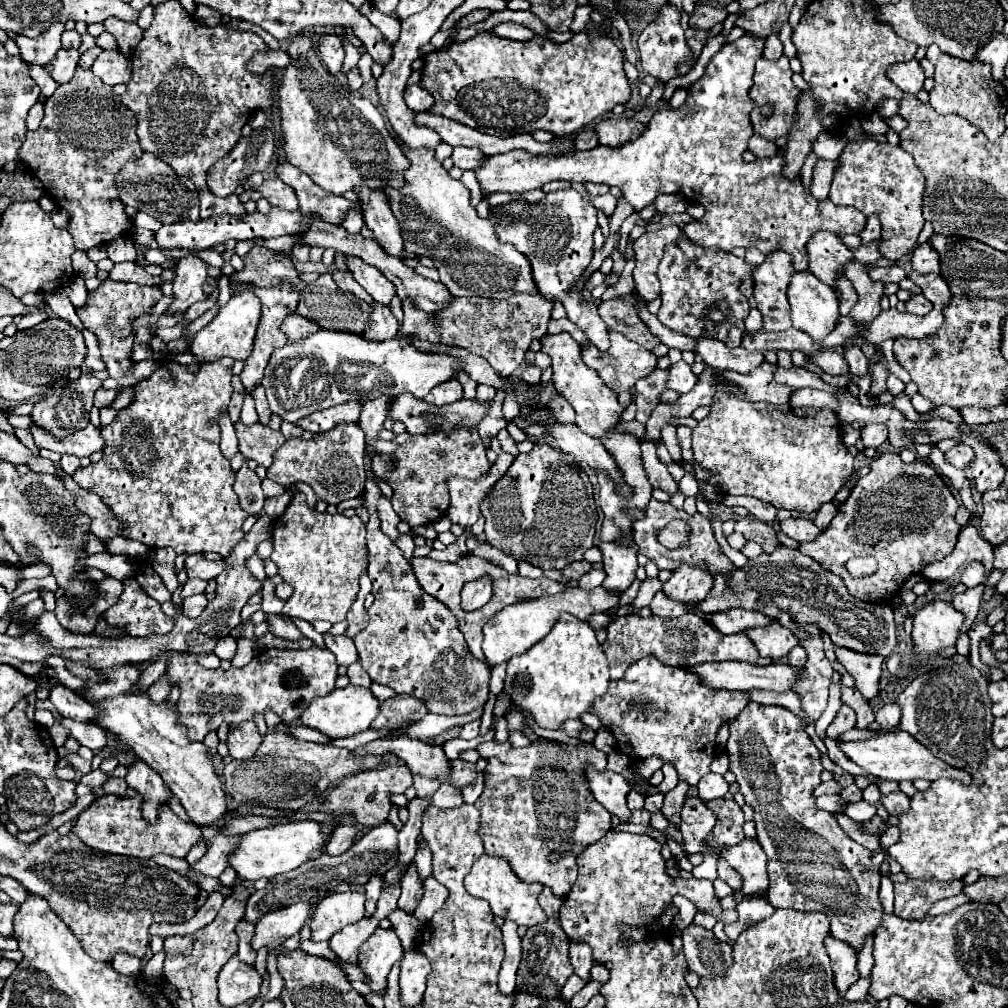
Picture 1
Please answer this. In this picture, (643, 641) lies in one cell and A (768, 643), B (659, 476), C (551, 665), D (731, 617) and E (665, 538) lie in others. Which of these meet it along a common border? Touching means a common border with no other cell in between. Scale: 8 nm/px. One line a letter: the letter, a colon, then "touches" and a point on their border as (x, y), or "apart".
A: touches (753, 644)
B: apart
C: touches (605, 655)
D: touches (721, 631)
E: apart

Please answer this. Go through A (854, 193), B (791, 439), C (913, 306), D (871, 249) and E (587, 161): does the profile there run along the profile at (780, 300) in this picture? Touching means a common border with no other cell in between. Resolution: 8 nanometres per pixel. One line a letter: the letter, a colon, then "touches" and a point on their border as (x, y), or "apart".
A: apart
B: apart
C: apart
D: apart
E: touches (785, 254)

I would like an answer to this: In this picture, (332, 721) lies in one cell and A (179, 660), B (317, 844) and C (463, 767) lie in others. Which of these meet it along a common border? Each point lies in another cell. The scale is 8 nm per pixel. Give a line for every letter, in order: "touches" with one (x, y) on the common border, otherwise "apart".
A: touches (313, 701)
B: apart
C: apart

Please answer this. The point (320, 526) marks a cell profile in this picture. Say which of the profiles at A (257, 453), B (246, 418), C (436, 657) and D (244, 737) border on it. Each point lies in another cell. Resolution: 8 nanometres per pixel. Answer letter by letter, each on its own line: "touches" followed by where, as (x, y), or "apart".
A: apart
B: apart
C: touches (366, 547)
D: apart

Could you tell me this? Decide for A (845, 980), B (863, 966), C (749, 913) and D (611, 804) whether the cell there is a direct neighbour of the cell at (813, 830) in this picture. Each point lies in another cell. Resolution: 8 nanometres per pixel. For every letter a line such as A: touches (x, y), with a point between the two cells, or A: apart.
A: touches (844, 941)
B: touches (866, 940)
C: touches (768, 901)
D: apart

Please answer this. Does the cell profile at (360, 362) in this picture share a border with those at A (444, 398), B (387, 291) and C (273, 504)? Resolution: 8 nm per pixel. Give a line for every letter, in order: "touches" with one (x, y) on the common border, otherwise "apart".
A: touches (437, 385)
B: apart
C: apart

